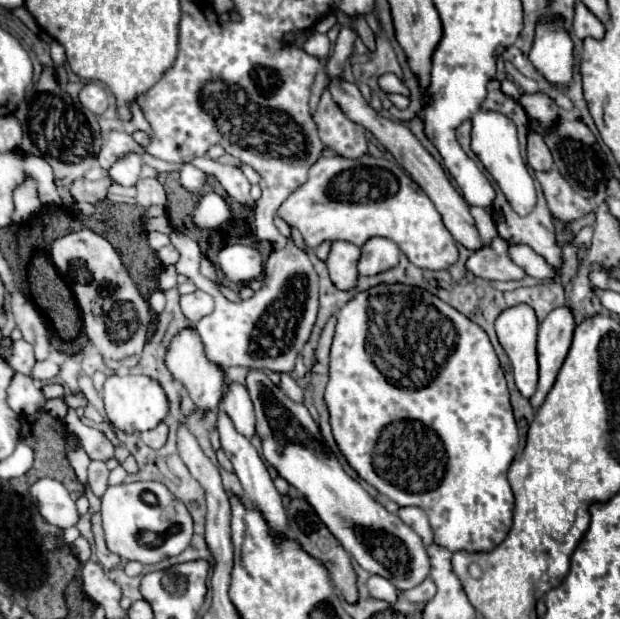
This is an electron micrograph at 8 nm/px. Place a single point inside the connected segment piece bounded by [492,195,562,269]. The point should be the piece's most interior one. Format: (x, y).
(536, 230)

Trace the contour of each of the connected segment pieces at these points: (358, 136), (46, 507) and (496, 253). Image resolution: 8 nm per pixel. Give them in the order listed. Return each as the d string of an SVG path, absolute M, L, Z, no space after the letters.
M328 87L320 97L314 121L318 125L320 139L330 151L340 153L342 157L362 157L366 153L366 129L342 113Z
M38 479L28 489L30 499L38 505L40 515L60 529L68 529L78 523L78 511L76 503L72 501L70 493L60 481L54 479Z
M504 241L484 245L480 253L472 253L466 259L466 269L472 275L488 281L520 280L526 277L522 267L518 267L514 261L508 261L508 253L504 253Z

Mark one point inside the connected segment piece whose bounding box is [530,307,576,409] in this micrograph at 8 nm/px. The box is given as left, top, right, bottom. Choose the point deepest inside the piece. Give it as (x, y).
(555, 333)

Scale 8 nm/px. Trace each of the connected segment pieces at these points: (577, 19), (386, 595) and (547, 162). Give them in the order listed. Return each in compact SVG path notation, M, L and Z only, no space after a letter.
M584 3L576 5L576 15L574 15L572 31L574 31L574 35L578 39L584 39L584 37L604 37L602 21Z
M372 575L372 577L368 579L366 591L368 591L370 597L382 599L382 601L386 601L386 603L396 601L396 597L398 597L396 587L394 587L388 579L384 579L384 577L380 577L380 575Z
M538 131L528 133L526 157L528 157L528 165L536 171L548 171L552 167L552 155L544 143L544 137Z

